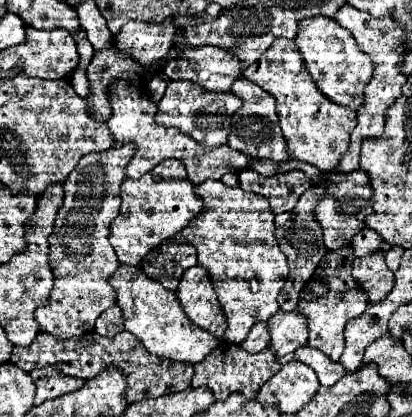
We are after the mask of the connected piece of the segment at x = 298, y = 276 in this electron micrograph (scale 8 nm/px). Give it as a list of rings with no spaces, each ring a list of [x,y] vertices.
[[[310,188],[300,196],[294,210],[276,214],[276,220],[274,220],[276,232],[274,232],[274,236],[278,240],[280,250],[286,254],[286,260],[288,260],[288,266],[290,266],[290,276],[288,276],[284,288],[280,290],[280,296],[278,296],[278,304],[280,304],[282,310],[296,310],[296,302],[298,302],[298,296],[300,296],[300,290],[302,290],[304,282],[308,282],[308,278],[312,278],[314,270],[320,266],[320,260],[322,260],[324,252],[328,252],[324,242],[322,242],[320,224],[316,222],[314,214],[312,214],[316,202],[322,196],[324,196],[322,188]]]

